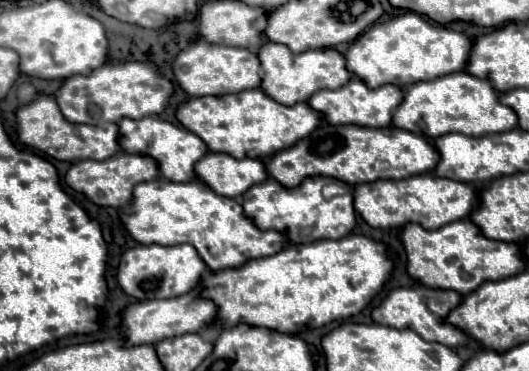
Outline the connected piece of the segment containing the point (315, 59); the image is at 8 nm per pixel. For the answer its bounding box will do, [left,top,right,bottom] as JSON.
[258,42,350,106]

